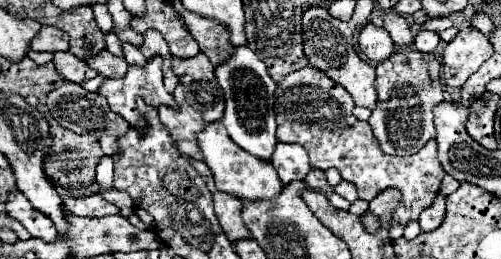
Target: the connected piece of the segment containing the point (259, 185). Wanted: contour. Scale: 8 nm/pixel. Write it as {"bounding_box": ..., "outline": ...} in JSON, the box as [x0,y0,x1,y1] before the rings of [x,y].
{"bounding_box":[198,122,284,202],"outline":[[[220,122],[208,124],[200,132],[198,134],[198,144],[200,144],[200,150],[204,154],[204,162],[208,164],[208,168],[214,174],[214,182],[216,182],[218,190],[222,190],[226,194],[232,194],[232,196],[238,196],[240,200],[248,200],[248,202],[270,200],[270,198],[278,196],[278,192],[282,192],[284,184],[278,178],[278,174],[274,172],[274,166],[270,162],[258,160],[256,156],[252,156],[246,150],[242,150],[240,146],[236,146],[230,140],[230,136],[226,134],[226,128]]]}

